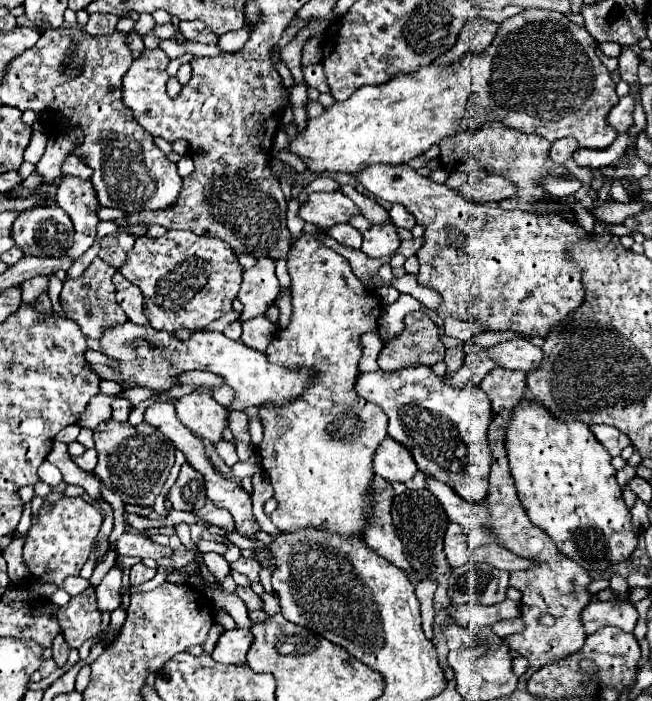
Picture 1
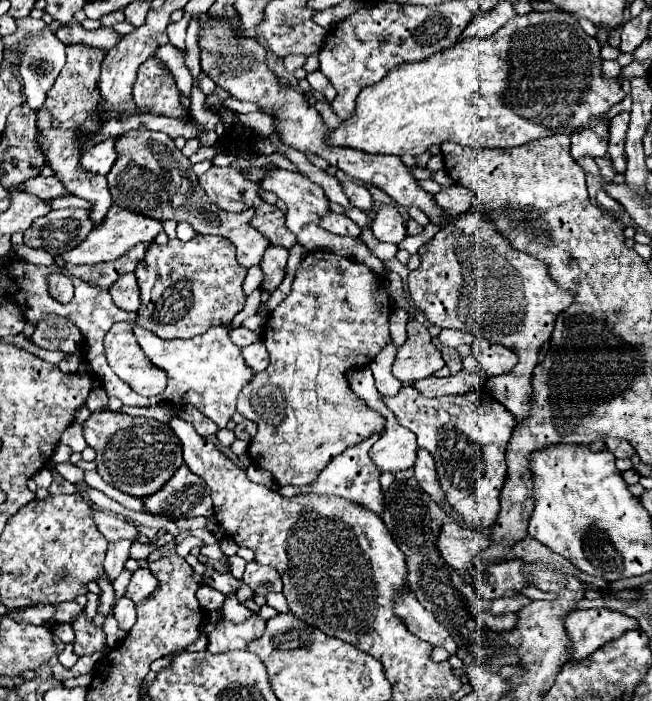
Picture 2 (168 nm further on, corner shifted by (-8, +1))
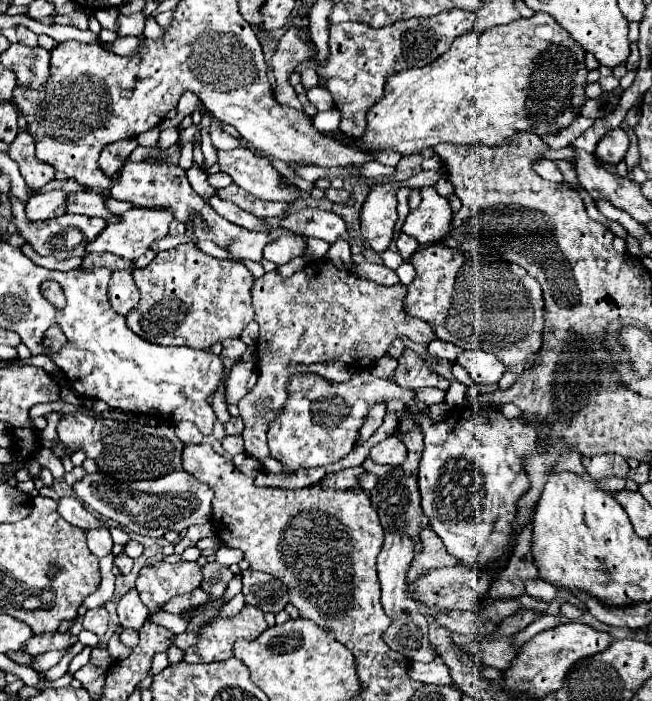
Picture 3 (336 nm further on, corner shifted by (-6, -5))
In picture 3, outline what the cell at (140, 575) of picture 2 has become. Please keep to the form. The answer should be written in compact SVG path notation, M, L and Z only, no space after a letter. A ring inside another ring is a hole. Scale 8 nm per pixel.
M136 588L128 590L128 592L120 598L116 612L118 612L120 624L122 624L124 628L134 628L134 630L138 630L138 628L144 624L146 616L148 616L146 606L142 604L142 600L140 600Z

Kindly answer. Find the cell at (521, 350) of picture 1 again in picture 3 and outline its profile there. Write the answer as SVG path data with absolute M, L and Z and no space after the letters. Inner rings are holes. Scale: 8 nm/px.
M464 350L456 358L462 364L476 384L496 384L504 376L504 364L492 354L484 350Z

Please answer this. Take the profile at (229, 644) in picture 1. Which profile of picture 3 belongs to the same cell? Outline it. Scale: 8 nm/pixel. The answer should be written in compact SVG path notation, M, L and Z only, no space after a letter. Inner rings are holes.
M246 606L244 612L232 618L216 620L206 626L200 634L200 642L194 648L186 650L186 662L218 662L234 656L234 642L238 638L254 640L268 628L264 612L258 612L254 606Z

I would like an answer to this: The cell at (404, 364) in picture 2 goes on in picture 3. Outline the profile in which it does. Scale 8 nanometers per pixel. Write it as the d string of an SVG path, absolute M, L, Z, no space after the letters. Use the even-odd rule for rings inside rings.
M408 348L398 358L398 368L394 370L394 382L402 384L402 388L414 388L414 390L426 388L426 386L448 390L450 386L446 378L434 372L414 350L408 350Z

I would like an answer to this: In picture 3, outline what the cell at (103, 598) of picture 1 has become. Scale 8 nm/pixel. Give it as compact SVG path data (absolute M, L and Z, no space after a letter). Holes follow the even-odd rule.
M100 528L98 532L86 532L88 534L88 548L94 556L102 558L102 556L108 556L112 554L112 538L110 538L110 532L106 528Z

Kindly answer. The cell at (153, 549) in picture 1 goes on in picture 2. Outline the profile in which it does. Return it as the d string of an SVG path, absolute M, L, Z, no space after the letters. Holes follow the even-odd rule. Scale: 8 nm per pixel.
M94 510L92 518L96 522L96 528L110 542L118 542L118 540L134 542L134 538L138 536L136 526L132 522L120 518L120 516L114 516L114 514L108 514L108 512L102 512L102 510Z

